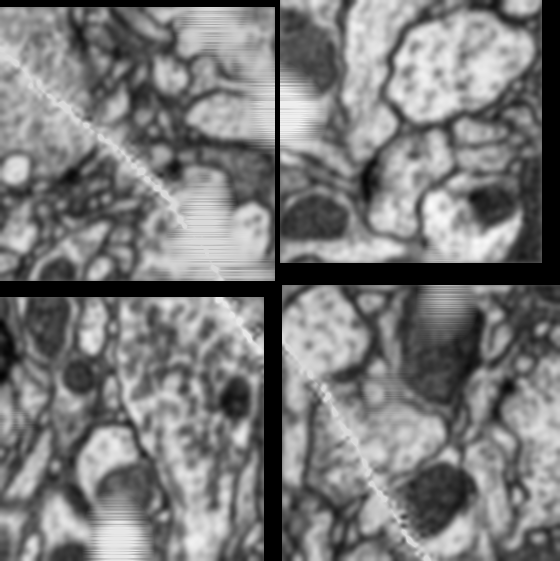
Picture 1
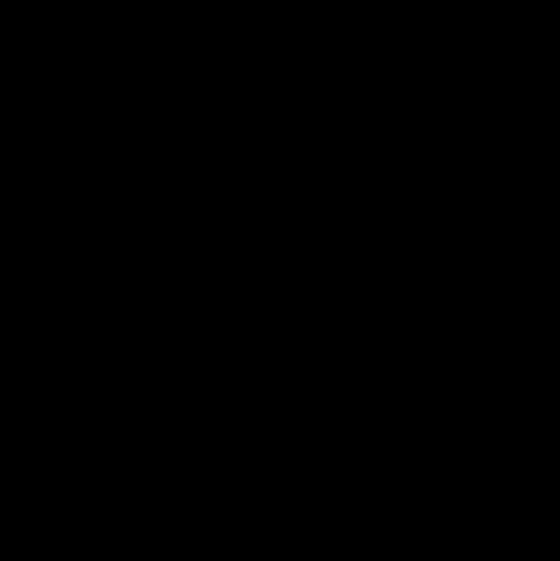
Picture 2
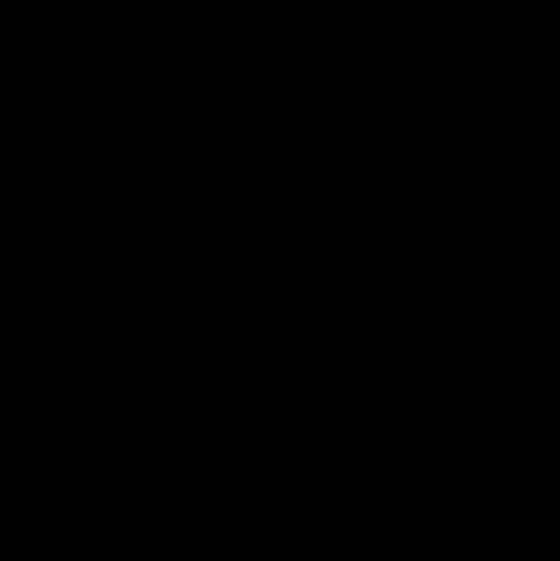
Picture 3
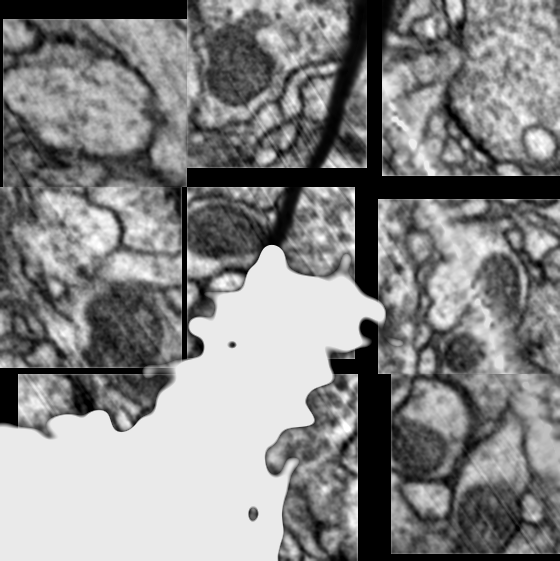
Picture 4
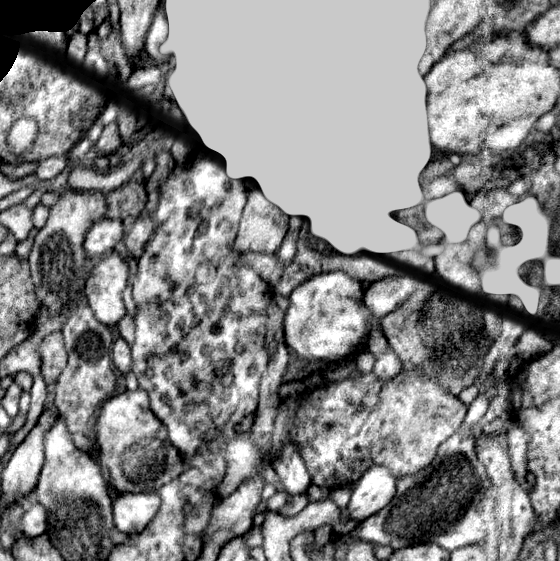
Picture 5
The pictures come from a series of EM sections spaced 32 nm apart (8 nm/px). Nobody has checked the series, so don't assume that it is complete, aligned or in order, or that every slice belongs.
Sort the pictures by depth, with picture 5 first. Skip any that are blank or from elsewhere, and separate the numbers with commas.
5, 4, 1

